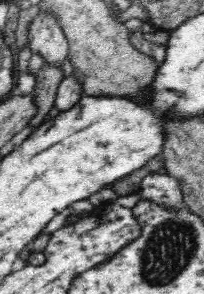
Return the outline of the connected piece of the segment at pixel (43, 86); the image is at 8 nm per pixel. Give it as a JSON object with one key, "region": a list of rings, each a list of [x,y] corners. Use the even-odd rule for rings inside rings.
{"region":[[[45,61],[40,67],[36,73],[36,83],[33,92],[38,111],[29,125],[37,128],[42,124],[42,119],[46,117],[46,113],[55,105],[58,86],[63,77],[64,72],[61,65],[52,65]]]}

